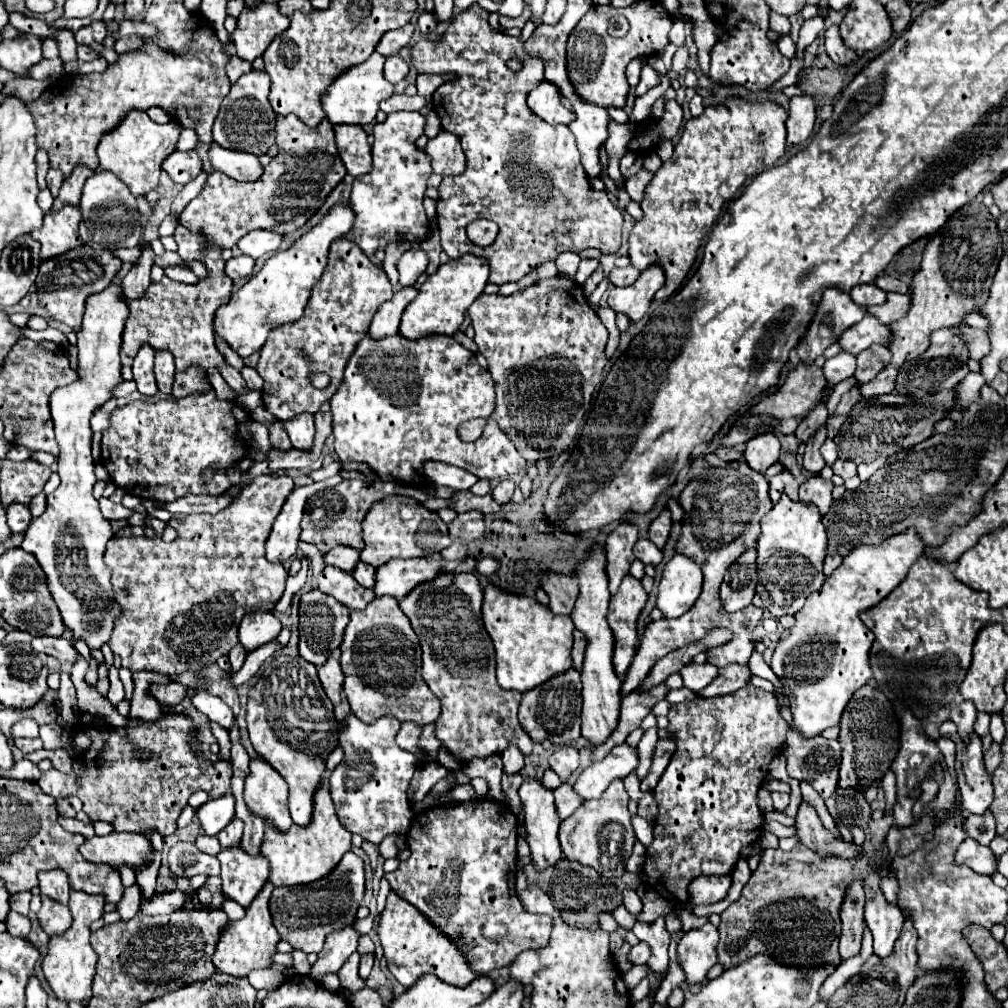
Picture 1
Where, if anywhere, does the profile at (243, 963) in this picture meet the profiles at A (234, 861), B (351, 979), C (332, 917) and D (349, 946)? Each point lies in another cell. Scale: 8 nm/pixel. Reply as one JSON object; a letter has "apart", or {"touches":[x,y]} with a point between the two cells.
{"A":{"touches":[257,895]},"B":"apart","C":{"touches":[271,916]},"D":"apart"}

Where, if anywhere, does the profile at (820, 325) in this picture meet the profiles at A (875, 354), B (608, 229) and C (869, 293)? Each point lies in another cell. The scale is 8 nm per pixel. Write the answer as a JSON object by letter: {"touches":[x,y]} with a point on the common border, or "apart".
{"A":"apart","B":"apart","C":{"touches":[855,302]}}

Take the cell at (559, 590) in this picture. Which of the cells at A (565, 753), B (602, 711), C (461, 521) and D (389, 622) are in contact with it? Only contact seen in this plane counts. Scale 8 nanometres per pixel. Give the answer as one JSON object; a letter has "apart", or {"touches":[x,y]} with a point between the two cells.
{"A":"apart","B":{"touches":[578,593]},"C":"apart","D":"apart"}

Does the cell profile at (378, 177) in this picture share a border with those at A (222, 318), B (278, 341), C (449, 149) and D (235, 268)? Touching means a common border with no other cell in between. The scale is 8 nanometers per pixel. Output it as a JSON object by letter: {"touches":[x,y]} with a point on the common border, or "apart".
{"A":{"touches":[353,217]},"B":{"touches":[358,246]},"C":{"touches":[430,159]},"D":"apart"}

